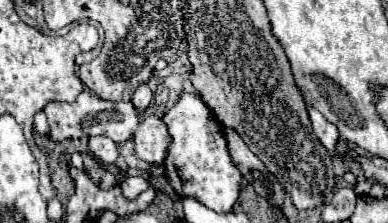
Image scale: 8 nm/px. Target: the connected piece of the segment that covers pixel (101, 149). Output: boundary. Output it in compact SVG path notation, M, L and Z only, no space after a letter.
M105 136L90 137L88 147L91 149L91 153L105 165L113 165L117 161L117 157L119 157L117 145Z

